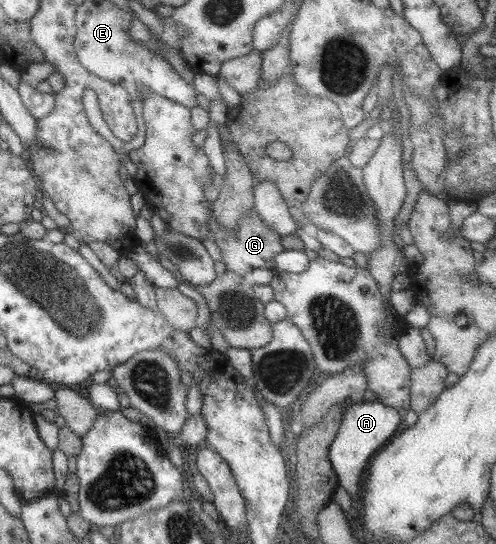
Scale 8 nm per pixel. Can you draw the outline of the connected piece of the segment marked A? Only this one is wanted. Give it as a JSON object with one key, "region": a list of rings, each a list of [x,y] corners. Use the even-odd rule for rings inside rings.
{"region":[[[353,400],[347,405],[343,417],[328,447],[328,458],[338,479],[338,486],[345,492],[358,495],[361,492],[363,475],[367,471],[371,457],[379,451],[397,431],[401,417],[395,408],[383,405],[379,401]]]}

